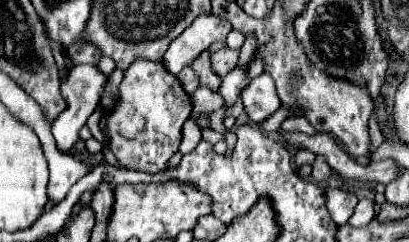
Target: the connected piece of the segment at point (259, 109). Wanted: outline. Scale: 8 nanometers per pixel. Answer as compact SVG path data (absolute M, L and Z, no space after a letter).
M269 74L253 78L251 84L241 92L241 100L251 122L265 122L281 106L275 92L275 82Z

